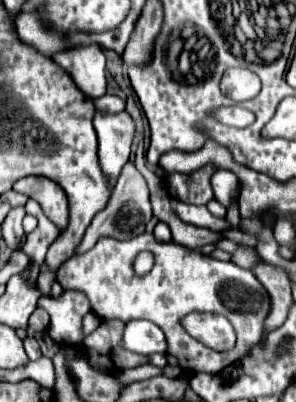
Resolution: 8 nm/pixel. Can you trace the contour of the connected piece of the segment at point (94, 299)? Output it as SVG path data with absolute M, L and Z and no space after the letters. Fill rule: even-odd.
M142 233L126 241L102 237L86 255L70 257L60 267L56 279L64 289L86 293L88 301L92 303L92 311L106 319L86 337L86 353L92 369L98 371L102 363L102 367L106 367L110 373L148 363L146 355L138 355L122 347L122 333L130 319L154 321L166 333L168 353L178 359L180 367L186 367L188 371L220 373L228 365L238 363L238 359L260 343L258 339L262 339L264 317L270 309L268 293L252 271L242 269L232 261L224 263L210 255L202 255L196 249L186 249L174 241L162 243L152 233ZM140 251L150 251L154 255L154 267L146 275L136 275L134 271L134 259ZM210 347L218 351L212 351Z

